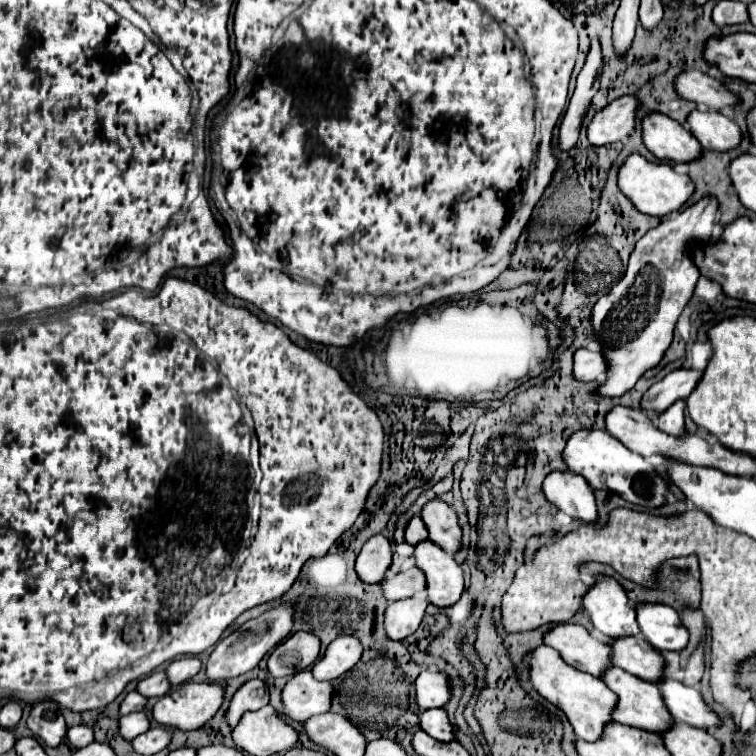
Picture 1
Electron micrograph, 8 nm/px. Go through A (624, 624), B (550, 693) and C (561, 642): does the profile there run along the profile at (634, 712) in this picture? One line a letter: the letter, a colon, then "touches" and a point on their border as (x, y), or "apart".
A: apart
B: touches (613, 693)
C: touches (604, 670)

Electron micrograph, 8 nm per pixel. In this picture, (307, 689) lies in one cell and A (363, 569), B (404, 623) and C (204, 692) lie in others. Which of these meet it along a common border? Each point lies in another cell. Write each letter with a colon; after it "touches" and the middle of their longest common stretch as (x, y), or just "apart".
A: apart
B: apart
C: apart

